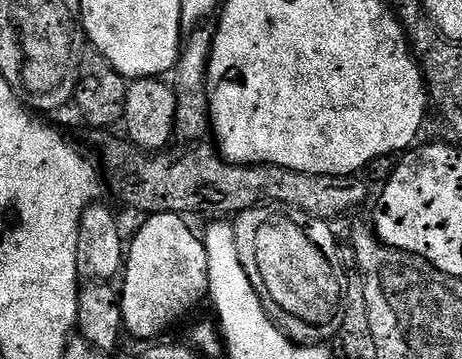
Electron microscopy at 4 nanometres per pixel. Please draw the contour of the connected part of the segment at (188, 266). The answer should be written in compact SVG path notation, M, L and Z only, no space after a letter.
M154 212L146 220L149 221L134 234L133 241L128 241L119 291L124 331L137 340L153 342L164 337L161 335L180 316L187 315L201 299L206 299L208 262L204 239L189 229L184 215Z

